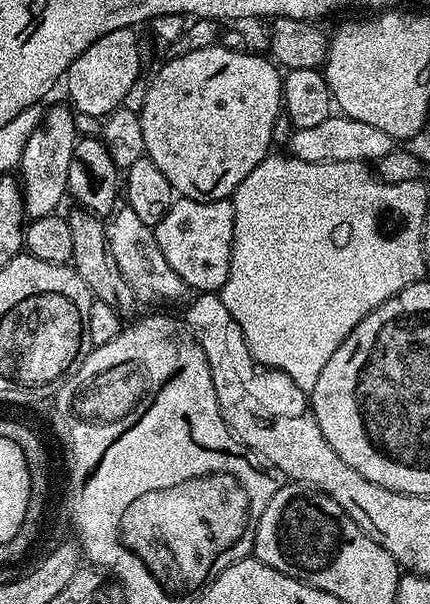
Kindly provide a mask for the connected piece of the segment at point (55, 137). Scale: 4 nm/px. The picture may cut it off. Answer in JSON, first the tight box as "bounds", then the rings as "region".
{"bounds":[19,105,79,219],"region":[[[68,105],[53,106],[41,115],[41,123],[27,139],[19,167],[21,196],[25,200],[25,212],[30,219],[42,218],[54,213],[61,201],[66,201],[69,185],[67,176],[71,172],[73,149],[79,137],[78,119]]]}

